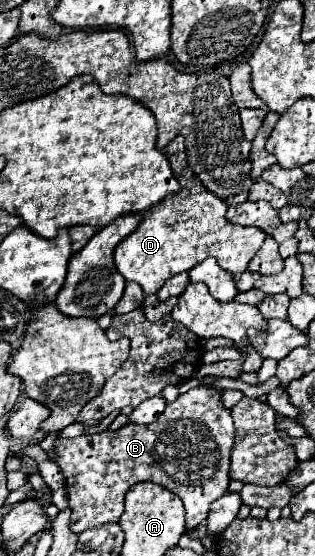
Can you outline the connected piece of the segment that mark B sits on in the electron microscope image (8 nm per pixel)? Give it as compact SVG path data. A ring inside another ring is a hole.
M200 384L186 394L180 394L152 424L128 422L114 432L104 430L98 434L82 434L78 438L56 438L52 448L54 456L48 456L48 460L52 460L64 474L64 484L72 508L72 530L78 534L106 522L118 522L124 512L124 494L130 486L144 480L156 482L178 494L186 508L186 528L196 528L202 520L206 520L210 504L228 492L232 444L234 424L230 410L222 404L222 390L210 384Z

